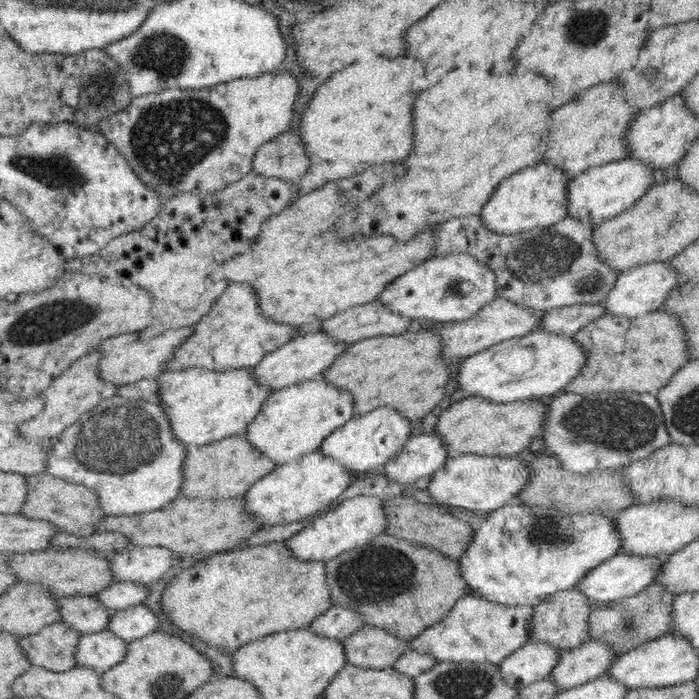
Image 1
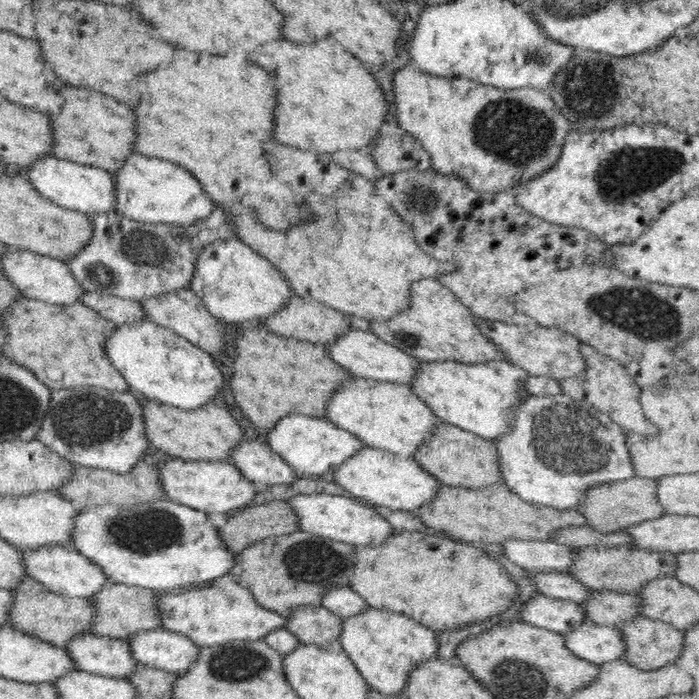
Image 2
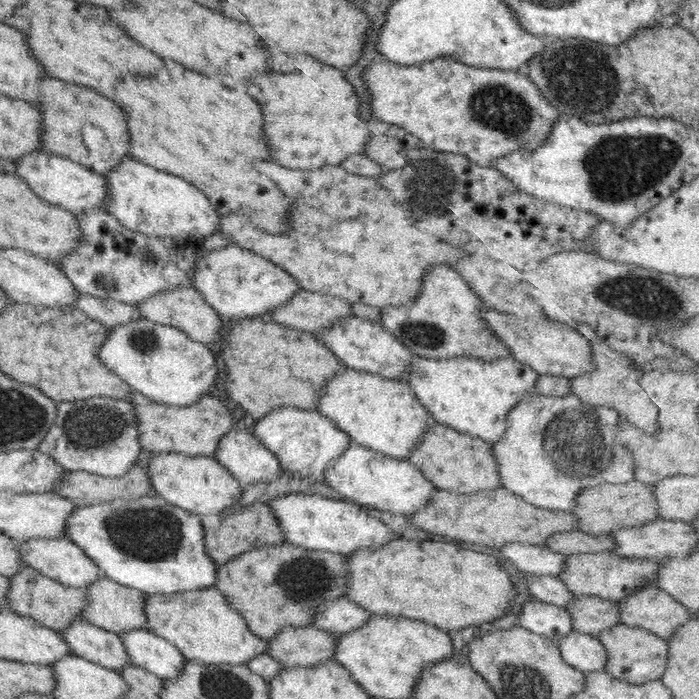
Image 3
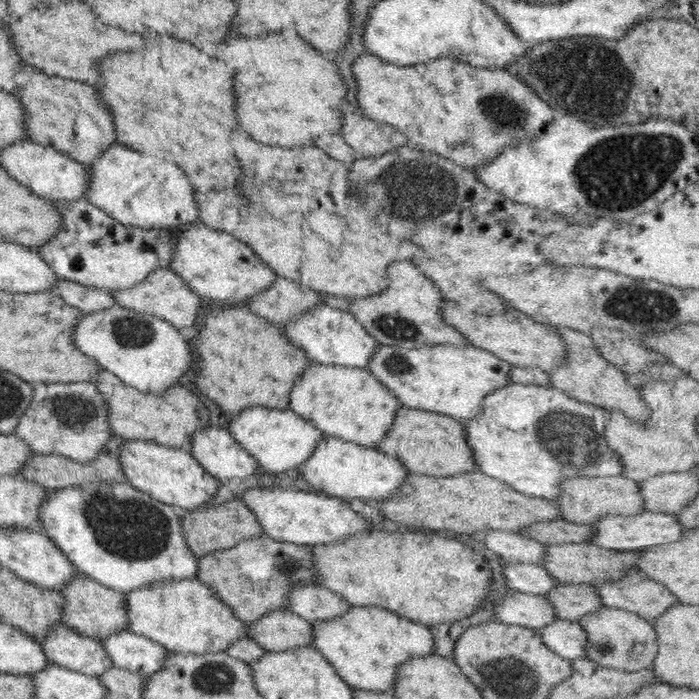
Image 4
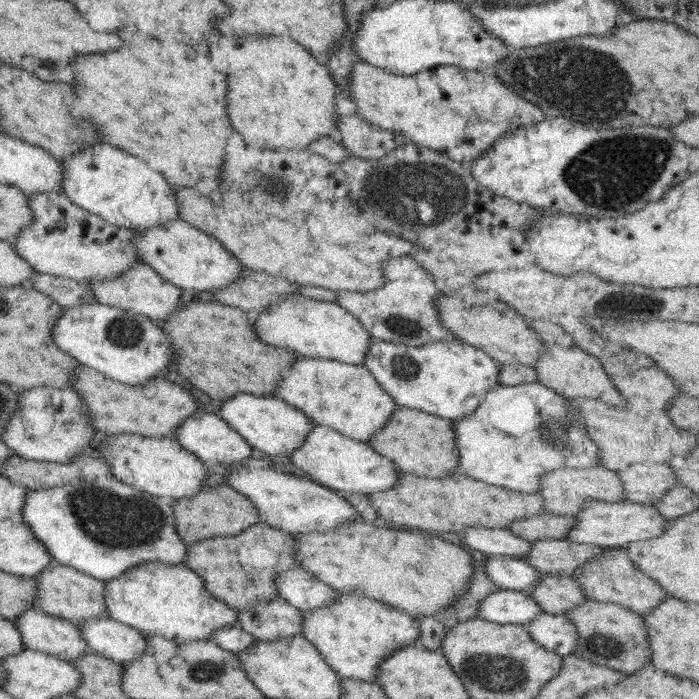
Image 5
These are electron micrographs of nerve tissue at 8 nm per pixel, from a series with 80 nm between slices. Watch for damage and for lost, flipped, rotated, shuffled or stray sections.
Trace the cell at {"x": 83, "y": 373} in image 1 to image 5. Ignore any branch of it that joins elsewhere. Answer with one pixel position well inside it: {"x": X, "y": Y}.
{"x": 569, "y": 370}

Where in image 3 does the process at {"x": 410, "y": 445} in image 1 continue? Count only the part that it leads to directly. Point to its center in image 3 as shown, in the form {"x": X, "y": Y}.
{"x": 243, "y": 455}

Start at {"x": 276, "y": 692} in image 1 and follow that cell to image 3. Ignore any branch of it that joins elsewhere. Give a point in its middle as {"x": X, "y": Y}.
{"x": 388, "y": 653}

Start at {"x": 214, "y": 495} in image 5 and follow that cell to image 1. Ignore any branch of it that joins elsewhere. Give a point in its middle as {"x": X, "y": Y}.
{"x": 435, "y": 527}

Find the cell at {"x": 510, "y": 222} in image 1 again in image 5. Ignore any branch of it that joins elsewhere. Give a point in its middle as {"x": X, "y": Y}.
{"x": 122, "y": 189}

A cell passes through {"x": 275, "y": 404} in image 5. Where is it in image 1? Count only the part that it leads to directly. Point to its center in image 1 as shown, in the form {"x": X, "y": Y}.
{"x": 369, "y": 440}

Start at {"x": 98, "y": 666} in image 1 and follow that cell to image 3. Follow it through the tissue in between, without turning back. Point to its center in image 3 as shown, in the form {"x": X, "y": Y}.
{"x": 583, "y": 652}

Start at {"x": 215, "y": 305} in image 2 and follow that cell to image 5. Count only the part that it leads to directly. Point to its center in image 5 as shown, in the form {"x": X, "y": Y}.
{"x": 194, "y": 260}

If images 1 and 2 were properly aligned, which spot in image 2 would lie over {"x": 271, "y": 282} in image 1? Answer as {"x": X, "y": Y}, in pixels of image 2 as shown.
{"x": 408, "y": 284}

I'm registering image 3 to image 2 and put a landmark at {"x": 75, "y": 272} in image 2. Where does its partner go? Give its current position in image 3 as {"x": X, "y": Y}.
{"x": 84, "y": 281}

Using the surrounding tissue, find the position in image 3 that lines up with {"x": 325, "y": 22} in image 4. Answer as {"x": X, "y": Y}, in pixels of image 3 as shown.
{"x": 326, "y": 37}

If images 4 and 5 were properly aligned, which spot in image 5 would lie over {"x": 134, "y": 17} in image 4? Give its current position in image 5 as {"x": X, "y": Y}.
{"x": 134, "y": 23}

